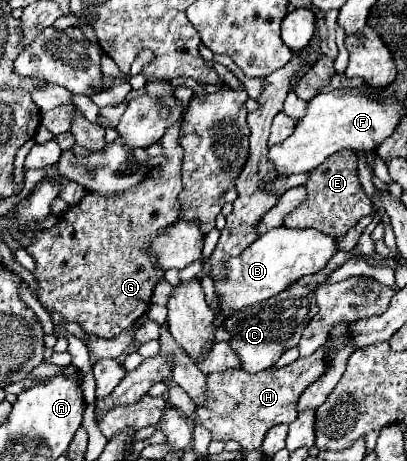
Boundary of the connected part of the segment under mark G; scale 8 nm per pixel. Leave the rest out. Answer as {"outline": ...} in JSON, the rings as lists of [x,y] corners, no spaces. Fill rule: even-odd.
{"outline":[[[180,121],[166,129],[164,137],[158,141],[162,145],[162,155],[166,161],[162,165],[150,167],[150,173],[138,183],[134,189],[122,193],[122,197],[102,197],[100,193],[88,193],[78,205],[68,207],[68,211],[58,219],[58,223],[50,229],[38,229],[32,235],[32,243],[26,251],[34,257],[36,269],[32,271],[38,281],[38,299],[46,309],[60,313],[66,321],[78,323],[86,333],[112,339],[122,331],[136,325],[136,321],[148,311],[152,291],[158,281],[164,279],[164,271],[158,269],[154,257],[150,257],[150,241],[162,229],[174,225],[180,219],[180,201],[178,195],[182,191],[180,165],[182,165],[182,147],[178,145]]]}

